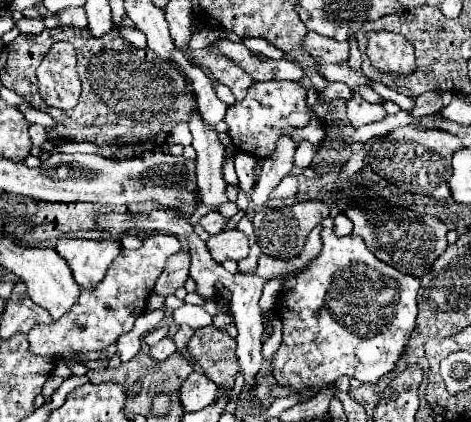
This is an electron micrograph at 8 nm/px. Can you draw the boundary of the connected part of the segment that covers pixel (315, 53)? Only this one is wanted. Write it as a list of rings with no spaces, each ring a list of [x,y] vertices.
[[[309,31],[303,37],[303,47],[307,47],[307,53],[317,63],[341,63],[341,61],[347,61],[347,57],[349,57],[347,41],[335,41],[335,39],[323,37],[313,31]]]

